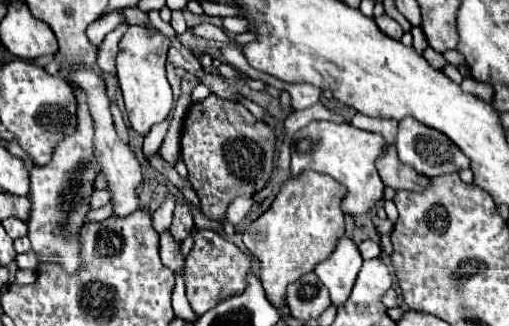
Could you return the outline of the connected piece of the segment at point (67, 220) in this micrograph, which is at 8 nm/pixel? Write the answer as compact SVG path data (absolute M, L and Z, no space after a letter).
M74 89L78 101L78 129L74 135L66 137L54 151L54 157L48 165L32 167L30 177L30 201L32 211L28 219L28 237L32 249L40 255L40 263L56 261L68 273L74 273L80 267L80 241L78 231L84 225L84 217L90 211L88 199L92 195L92 183L98 175L98 165L94 159L94 127L88 113L86 95L80 89Z

